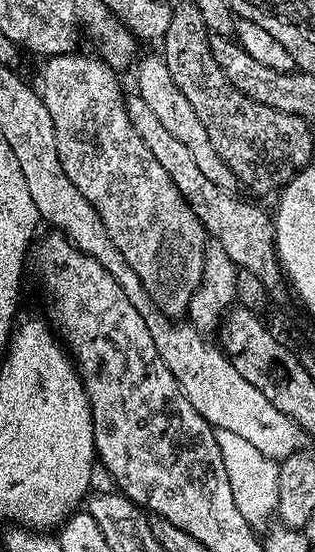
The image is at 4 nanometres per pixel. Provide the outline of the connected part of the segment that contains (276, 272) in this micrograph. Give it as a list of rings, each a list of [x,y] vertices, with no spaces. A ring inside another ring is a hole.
[[[137,95],[126,97],[126,110],[130,122],[144,139],[144,147],[152,151],[156,158],[156,163],[168,171],[168,179],[176,183],[180,195],[188,203],[188,207],[200,219],[200,223],[205,227],[207,234],[214,237],[217,246],[227,255],[228,259],[235,267],[247,269],[263,281],[263,285],[269,291],[274,291],[278,284],[284,281],[284,272],[278,264],[278,252],[274,242],[274,219],[269,212],[265,213],[258,205],[253,205],[250,201],[245,201],[242,197],[234,197],[231,190],[224,187],[216,187],[212,179],[207,179],[200,172],[200,167],[195,163],[193,156],[188,152],[188,147],[180,143],[167,129],[160,123],[160,119],[155,112],[144,103],[144,99]]]

